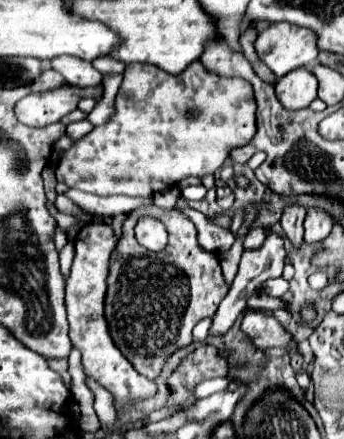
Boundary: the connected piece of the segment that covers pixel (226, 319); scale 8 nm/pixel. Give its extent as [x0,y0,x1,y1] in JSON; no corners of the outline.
[209,231,287,337]

